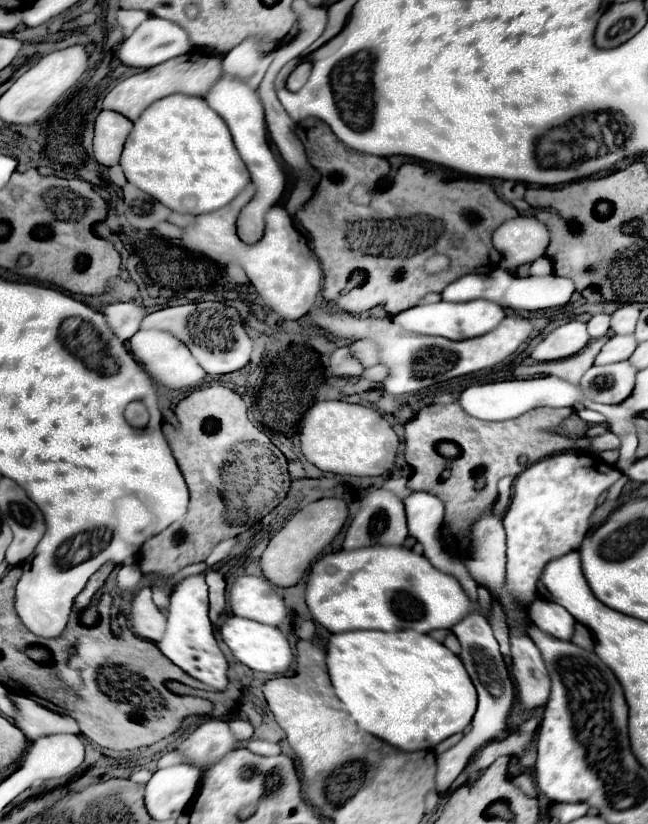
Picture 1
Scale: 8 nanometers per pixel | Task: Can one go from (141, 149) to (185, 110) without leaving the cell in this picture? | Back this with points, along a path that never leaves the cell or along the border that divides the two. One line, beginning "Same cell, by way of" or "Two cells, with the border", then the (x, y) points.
Same cell, by way of (165, 112)

